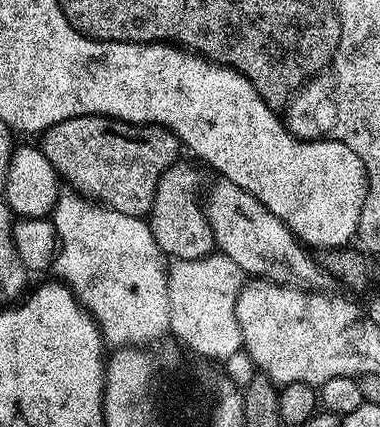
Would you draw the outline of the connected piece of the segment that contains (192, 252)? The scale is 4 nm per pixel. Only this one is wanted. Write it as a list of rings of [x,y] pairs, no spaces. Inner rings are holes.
[[[184,162],[172,164],[159,178],[153,205],[147,213],[147,223],[155,242],[166,257],[176,260],[201,259],[214,251],[211,226],[205,217],[202,201],[197,200],[197,176]]]

